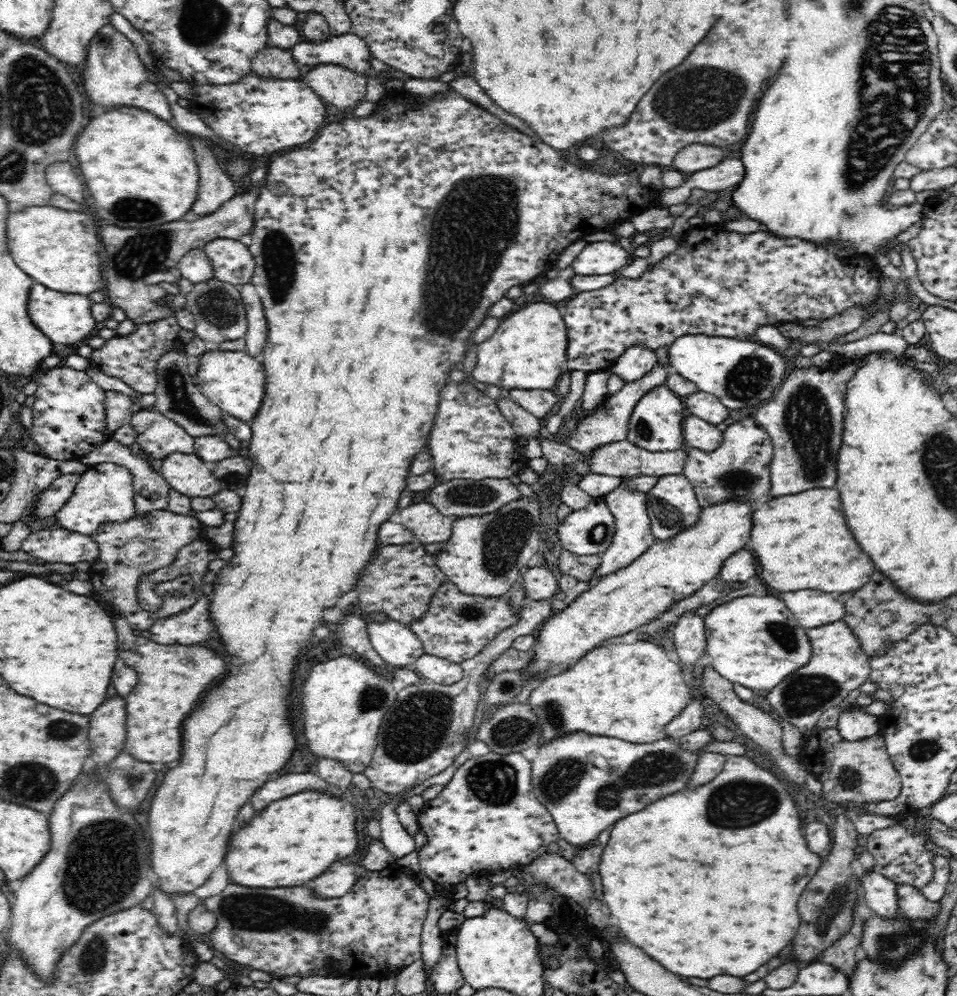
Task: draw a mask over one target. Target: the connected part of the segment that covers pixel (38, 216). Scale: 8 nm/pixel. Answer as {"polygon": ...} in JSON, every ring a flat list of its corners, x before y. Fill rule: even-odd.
{"polygon":[[32,206,24,208,16,214,8,216,8,250,20,270,28,272,32,280,44,284,46,288,70,294,92,294,102,286,100,268,100,240,96,234,96,224,88,214,80,212,64,212,53,206]]}

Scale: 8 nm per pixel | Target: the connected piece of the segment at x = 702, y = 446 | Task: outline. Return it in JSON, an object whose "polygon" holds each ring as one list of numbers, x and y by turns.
{"polygon":[[687,415,683,420,683,438,688,448,705,453,716,450,724,440,723,432,716,426,694,415]]}

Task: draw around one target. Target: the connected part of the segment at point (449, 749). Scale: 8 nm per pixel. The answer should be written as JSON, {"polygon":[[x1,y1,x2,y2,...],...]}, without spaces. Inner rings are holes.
{"polygon":[[528,598,516,624,499,632,482,653,460,664,463,677,457,683,443,685,423,681,410,686,399,685,394,704,383,716,374,756,365,768,364,773,371,786,386,794,396,795,411,786,418,786,426,778,444,772,464,750,464,742,473,731,474,714,480,702,480,682,488,667,512,647,516,638,531,635,540,626,540,622,550,617,550,610,550,600,536,602]]}

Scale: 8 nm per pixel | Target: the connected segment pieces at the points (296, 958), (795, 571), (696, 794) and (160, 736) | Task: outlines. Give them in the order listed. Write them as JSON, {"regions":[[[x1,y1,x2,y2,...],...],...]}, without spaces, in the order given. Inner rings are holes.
{"regions":[[[394,862,379,871,366,870,350,892,336,898,320,898,315,895,312,888,306,888,306,886,298,886,298,888,264,888,262,890,262,888,244,888,244,886,238,886,238,884,230,884,218,895,203,899,202,904,206,905,206,908,213,912,217,918,217,925,210,931,212,949,219,950,226,958,230,958,230,960,248,967,250,970,270,973,273,978,278,980,287,976,306,978,318,975,350,978,374,977,382,980,384,977,400,972,404,967,421,958,421,932,428,914,428,908,430,908,431,898,432,895,424,890,424,887,416,879,415,874,408,874,404,867]],[[835,487,813,488,795,495,763,500,755,510,752,538,747,547,760,562,758,580,761,582,780,592,810,588,842,594,854,592,870,580,874,564,850,534,840,504,840,493]],[[727,755,722,772,718,772,710,782,706,782,700,787,682,790,678,794,666,795,664,798,656,800,656,804,650,804,648,808,615,822,602,844,599,875,602,876,602,898,608,904,612,916,618,918,620,930,634,946,642,948,648,956,662,962,662,966,674,974,706,980,706,978,718,976,718,974,746,976,750,972,756,972,762,964,766,964,772,956,778,954,780,946,786,946,786,942,794,938,796,928,800,924,798,912,796,912,796,902,798,902,802,890,806,888,808,880,812,878,812,874,818,870,820,862,821,858,815,852,810,852,806,846,798,806,794,804,794,799,786,792,782,782,776,779,768,769,764,769,746,755],[732,792,746,792,746,796,754,796,756,812,704,812,706,808,736,808,738,802,746,804,738,794,734,796]],[[118,614,112,615,112,622,118,632,118,646,120,646,120,658,126,666,134,668,138,674,138,686,134,694,126,698,126,748,128,752,142,760,142,762,174,762,182,756,182,724,184,720,194,712,194,708,200,704,200,700,206,696,206,692,226,674,224,660,206,648,200,646,180,646,180,644,163,645,144,638,140,633,135,633,129,622]]]}

